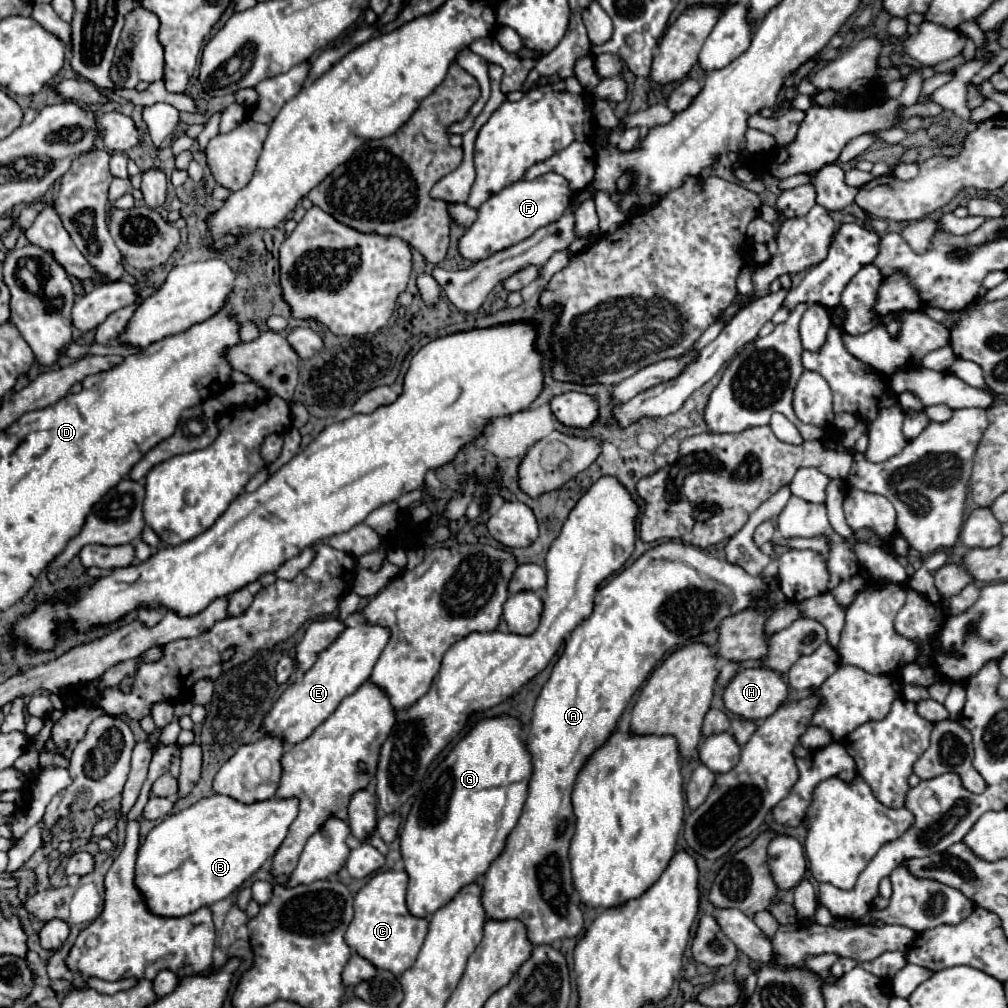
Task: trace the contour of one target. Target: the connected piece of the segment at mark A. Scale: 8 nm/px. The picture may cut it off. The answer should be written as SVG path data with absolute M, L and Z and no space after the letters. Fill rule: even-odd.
M670 541L646 551L630 567L616 573L610 583L598 589L594 611L570 633L564 653L560 655L550 679L536 699L532 727L526 739L534 763L528 799L516 827L506 839L502 853L492 861L482 879L482 907L488 919L520 919L526 923L528 937L534 945L550 945L554 941L572 939L582 933L584 919L578 907L580 899L572 885L568 861L568 847L574 837L576 819L570 805L570 793L578 771L582 769L588 755L614 731L624 707L632 699L634 691L646 681L656 663L660 663L664 655L676 647L696 639L700 633L716 629L724 617L752 607L752 593L760 591L762 587L762 577L752 577L742 567L709 556L705 550L696 546Z

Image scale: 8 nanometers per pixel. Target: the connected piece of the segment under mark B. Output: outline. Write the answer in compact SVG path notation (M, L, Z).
M214 793L214 795L206 797L206 799L200 799L200 801L194 803L192 807L188 807L188 809L184 809L184 811L180 811L180 813L174 813L174 815L170 815L170 817L166 817L162 823L158 823L158 825L148 833L146 841L142 843L142 847L140 847L140 851L138 851L138 859L136 859L136 885L138 885L138 889L142 891L142 895L144 895L144 899L146 899L146 905L150 907L152 913L162 915L162 917L184 917L184 915L188 915L188 913L198 911L200 907L208 907L208 905L212 905L212 903L216 903L216 901L226 899L228 895L232 895L248 877L252 877L252 875L276 853L278 845L282 845L282 841L286 839L288 827L290 827L290 823L296 819L296 815L298 815L298 799L294 799L294 797L290 797L290 799L272 797L272 799L266 799L266 801L256 801L256 803L248 803L248 805L246 805L246 803L240 803L240 801L236 801L236 799L228 797L228 795L218 795L218 793Z

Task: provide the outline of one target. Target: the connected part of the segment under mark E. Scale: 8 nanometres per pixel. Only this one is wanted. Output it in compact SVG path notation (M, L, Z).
M364 619L354 627L346 627L332 641L332 645L318 655L314 667L306 671L298 683L290 685L274 703L274 707L266 713L264 717L266 731L282 737L286 743L292 745L304 741L318 725L322 725L334 713L334 709L340 705L344 697L352 695L362 683L370 679L370 673L388 639L390 629L386 629L384 625L370 625Z

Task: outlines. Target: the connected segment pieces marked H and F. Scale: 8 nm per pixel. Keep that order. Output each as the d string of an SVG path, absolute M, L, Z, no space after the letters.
M754 667L754 669L744 669L740 671L724 689L724 705L728 711L744 717L744 719L750 719L750 721L756 721L756 719L766 719L768 715L772 715L786 699L788 695L788 687L786 683L780 679L780 673L774 671L774 669L768 669L768 667Z
M546 173L534 181L520 179L514 185L492 195L478 209L478 219L466 229L466 233L458 241L458 251L464 259L470 261L492 257L494 253L528 239L540 227L560 219L570 203L572 203L572 191L568 187L568 181L558 173Z

